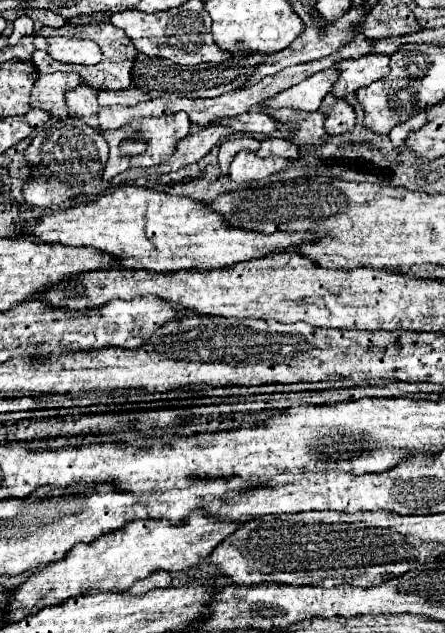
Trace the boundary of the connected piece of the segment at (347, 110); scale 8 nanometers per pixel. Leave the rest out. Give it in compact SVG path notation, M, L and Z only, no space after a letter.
M328 95L324 101L336 101L332 111L328 113L326 117L326 133L328 135L342 135L346 131L350 131L356 123L356 115L354 115L354 109L344 101L344 99L336 99L332 95Z

